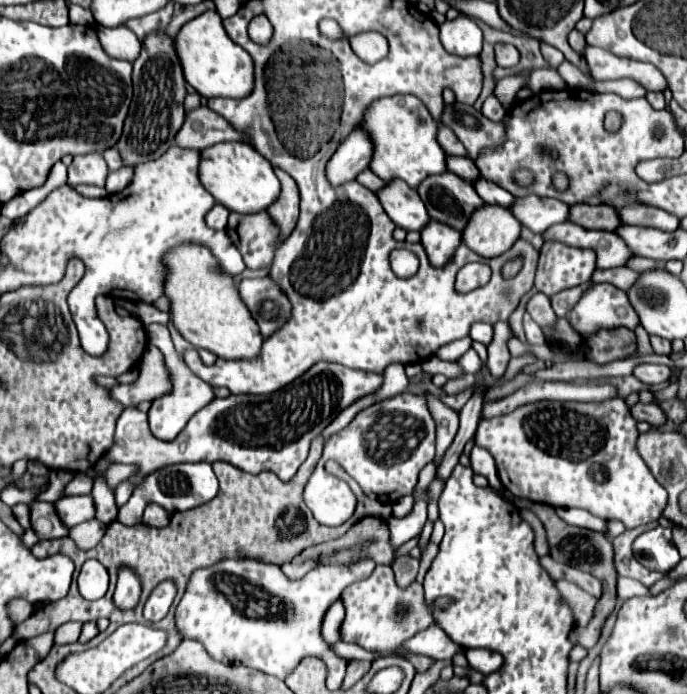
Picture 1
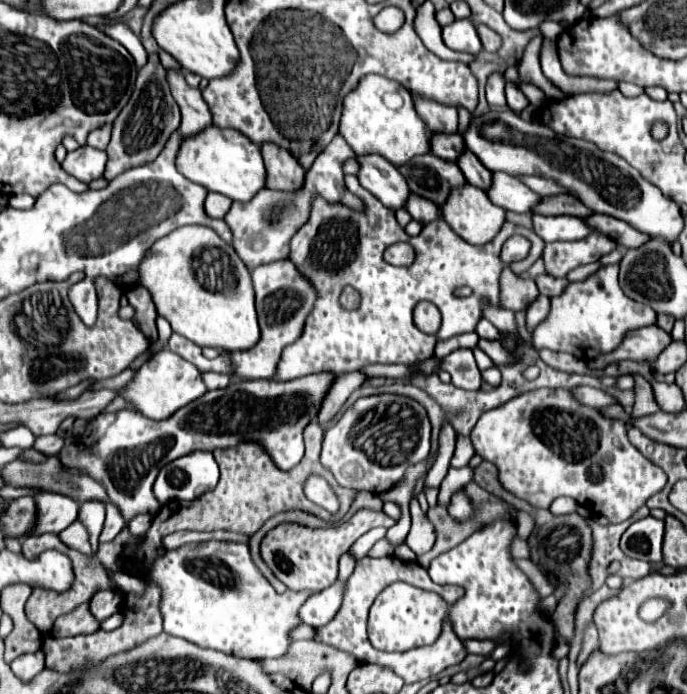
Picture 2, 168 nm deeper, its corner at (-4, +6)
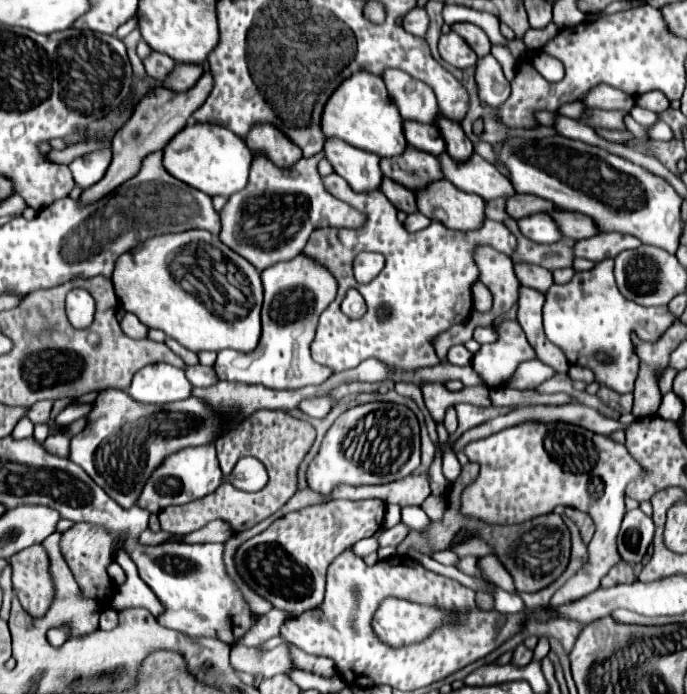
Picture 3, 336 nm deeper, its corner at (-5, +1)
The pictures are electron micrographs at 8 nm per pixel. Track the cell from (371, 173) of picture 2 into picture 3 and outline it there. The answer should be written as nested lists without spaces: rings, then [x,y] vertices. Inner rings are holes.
[[[326,138],[322,152],[334,172],[342,176],[354,192],[378,190],[378,184],[382,182],[378,156],[372,152],[362,152],[360,148],[354,148],[338,138]]]

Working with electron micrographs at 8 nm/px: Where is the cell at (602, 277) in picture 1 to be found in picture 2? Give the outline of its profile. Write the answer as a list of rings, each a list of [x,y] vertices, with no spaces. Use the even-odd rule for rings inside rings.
[[[597,261],[597,263],[589,263],[589,265],[581,265],[581,267],[573,269],[573,271],[567,275],[567,279],[569,279],[569,281],[583,281],[583,279],[587,279],[589,275],[593,275],[599,267],[601,267],[599,261]]]

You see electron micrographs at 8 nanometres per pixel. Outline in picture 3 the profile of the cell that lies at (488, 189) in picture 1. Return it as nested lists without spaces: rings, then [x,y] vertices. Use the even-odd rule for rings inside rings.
[[[440,114],[434,124],[446,142],[446,152],[454,160],[462,162],[462,160],[466,160],[466,156],[472,156],[472,152],[474,152],[472,142],[466,138],[462,126],[456,120],[448,120],[444,114]]]

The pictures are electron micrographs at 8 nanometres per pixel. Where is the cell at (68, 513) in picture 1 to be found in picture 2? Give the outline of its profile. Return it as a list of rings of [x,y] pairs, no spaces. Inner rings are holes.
[[[39,493],[35,495],[41,505],[41,533],[61,533],[79,517],[81,503],[61,493]]]

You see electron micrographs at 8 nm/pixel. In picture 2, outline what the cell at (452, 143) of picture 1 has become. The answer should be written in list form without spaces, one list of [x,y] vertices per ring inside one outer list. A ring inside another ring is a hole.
[[[415,95],[413,99],[417,101],[417,111],[421,111],[421,117],[425,117],[425,123],[431,133],[457,133],[459,131],[455,107],[431,103],[431,99],[421,99]]]

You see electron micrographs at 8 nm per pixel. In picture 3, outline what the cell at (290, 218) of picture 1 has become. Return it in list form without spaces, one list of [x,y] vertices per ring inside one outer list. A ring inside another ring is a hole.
[[[254,124],[246,134],[246,144],[252,152],[264,150],[278,168],[290,168],[302,156],[302,150],[274,124]]]

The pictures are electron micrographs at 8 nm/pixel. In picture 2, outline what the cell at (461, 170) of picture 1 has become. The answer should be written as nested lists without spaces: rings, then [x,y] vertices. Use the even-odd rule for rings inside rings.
[[[433,135],[433,155],[445,161],[457,161],[465,151],[461,135]]]

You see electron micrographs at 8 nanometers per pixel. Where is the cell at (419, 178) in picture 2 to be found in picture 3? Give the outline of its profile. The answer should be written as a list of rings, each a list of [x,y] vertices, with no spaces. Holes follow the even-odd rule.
[[[408,146],[400,156],[380,158],[380,168],[384,176],[410,190],[420,190],[426,184],[444,178],[438,158],[428,152],[416,150],[414,146]]]

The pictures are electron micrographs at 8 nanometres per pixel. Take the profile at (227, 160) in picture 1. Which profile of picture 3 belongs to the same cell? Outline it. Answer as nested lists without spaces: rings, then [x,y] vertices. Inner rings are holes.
[[[186,124],[162,150],[164,168],[184,184],[208,196],[232,196],[248,184],[252,152],[240,136],[220,124]]]

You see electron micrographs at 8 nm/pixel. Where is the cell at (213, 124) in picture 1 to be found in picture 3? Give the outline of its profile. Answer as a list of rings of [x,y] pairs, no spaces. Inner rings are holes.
[[[150,52],[144,60],[144,68],[146,68],[146,74],[150,74],[152,78],[160,78],[162,80],[162,76],[166,76],[166,74],[170,74],[170,70],[174,68],[174,60],[168,56],[168,54],[162,54],[162,52]]]

